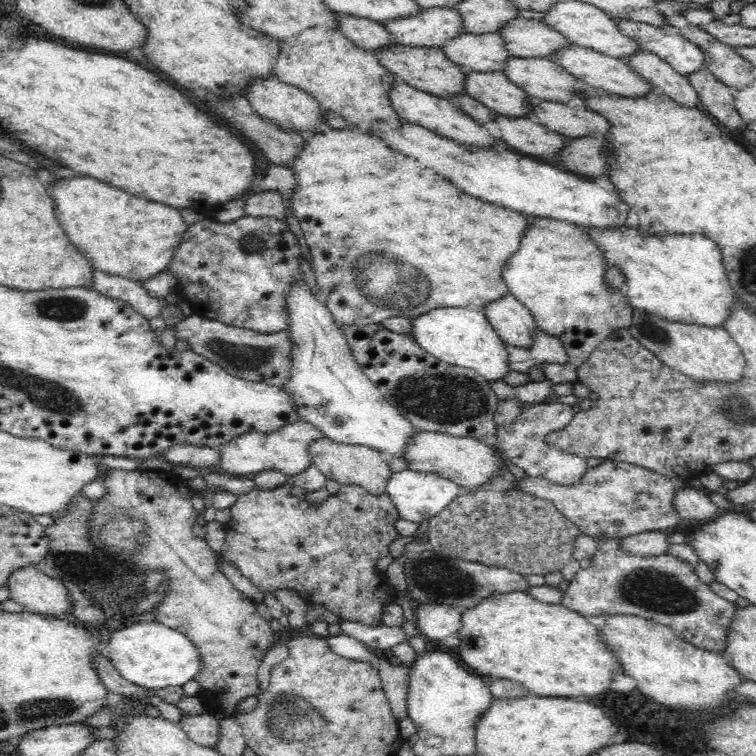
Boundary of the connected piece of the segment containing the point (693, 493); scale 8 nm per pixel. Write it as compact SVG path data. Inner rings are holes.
M684 487L674 495L673 507L675 512L684 520L709 521L713 516L719 515L724 510L718 508L710 499L694 487Z

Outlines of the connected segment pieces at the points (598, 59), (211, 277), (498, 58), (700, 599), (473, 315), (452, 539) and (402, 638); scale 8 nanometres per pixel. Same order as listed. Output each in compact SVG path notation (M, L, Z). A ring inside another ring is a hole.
M568 45L561 48L557 53L549 56L552 62L562 66L578 81L585 82L588 86L602 88L608 92L619 94L620 97L636 98L646 93L656 92L656 87L652 87L650 83L642 79L635 70L628 66L628 63L622 59L600 54L591 48L584 48L578 45Z
M244 215L234 222L222 223L216 220L198 220L188 225L185 237L182 237L167 270L176 278L176 288L185 293L185 300L201 317L226 323L228 326L240 326L259 332L274 334L285 330L289 322L285 309L285 294L289 286L302 277L300 256L302 251L292 231L282 220L269 216L251 217Z
M464 32L439 47L446 58L470 71L501 72L508 57L512 57L498 32L486 34Z
M595 537L597 551L590 568L580 569L563 592L561 605L586 616L600 616L602 613L639 616L670 627L678 636L694 646L707 651L722 653L727 641L727 628L736 610L736 603L716 595L694 573L694 565L684 563L678 557L666 553L658 556L636 556L621 549L623 538Z
M442 307L430 310L429 313L411 319L409 335L424 352L438 361L475 370L488 382L500 381L510 371L508 353L504 347L508 344L502 342L490 326L483 309Z
M474 490L474 491L462 491L461 494L454 498L454 501L450 502L442 512L439 512L436 516L433 516L429 520L429 527L427 529L426 540L430 542L432 550L444 553L450 556L450 558L460 558L462 561L478 562L485 566L497 567L498 569L504 568L513 570L518 574L542 574L546 575L549 572L561 572L561 570L569 564L572 560L572 552L574 550L574 542L576 538L580 536L581 528L574 524L570 519L566 518L565 514L550 501L546 501L540 498L536 498L529 493L517 492L517 491L504 491L504 492L492 492L492 490Z
M340 620L341 633L356 639L371 651L387 654L390 648L401 642L407 642L408 635L402 631L402 627L386 626L383 623L378 626L370 626L362 622Z

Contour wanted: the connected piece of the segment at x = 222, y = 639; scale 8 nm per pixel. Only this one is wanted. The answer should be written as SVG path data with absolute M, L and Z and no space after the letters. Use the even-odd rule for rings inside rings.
M109 468L109 469L106 469L106 471L104 472L104 474L103 474L102 478L100 478L100 480L102 481L102 484L104 484L104 486L106 487L106 490L108 492L106 492L106 496L104 496L104 498L102 498L102 500L98 500L98 502L94 503L94 506L93 506L93 509L92 509L92 512L91 512L91 515L89 518L89 524L88 524L89 525L89 540L91 540L91 543L94 546L97 546L98 548L100 548L100 550L103 550L104 554L116 554L116 556L112 556L112 557L117 557L119 560L126 560L126 562L134 562L134 566L136 566L136 568L134 568L134 572L144 572L144 574L150 574L150 572L156 572L157 570L164 571L164 579L163 580L168 580L168 582L166 582L166 584L168 584L168 590L166 590L164 597L156 605L156 608L154 610L154 620L156 622L159 622L160 624L163 624L164 626L169 626L170 628L173 628L174 630L177 630L178 632L185 634L190 639L190 642L193 642L197 646L198 652L200 653L201 662L203 662L203 663L201 664L201 671L198 671L194 675L193 679L196 680L196 682L198 682L198 684L200 684L201 693L198 696L200 696L203 699L206 706L209 708L209 712L211 714L214 714L217 711L222 711L224 713L227 713L228 715L235 714L237 712L236 704L238 704L238 702L240 702L243 698L248 698L248 696L257 696L260 692L259 688L258 688L258 680L256 679L257 670L258 670L258 667L260 666L260 663L262 662L262 659L264 658L266 652L268 652L269 648L273 648L273 646L275 645L273 643L275 632L272 631L272 629L270 628L270 621L264 619L256 611L256 610L258 610L257 602L255 602L251 598L248 598L243 592L236 590L234 588L234 585L227 579L227 576L224 576L224 573L219 569L218 558L216 558L216 554L208 546L208 543L204 539L200 539L192 533L192 526L194 526L194 524L196 522L201 521L201 513L194 509L192 498L194 498L195 492L190 488L190 486L188 485L188 483L185 479L178 476L177 474L172 473L170 470L168 470L168 471L164 471L164 470L134 471L134 470L132 470L130 472L128 470L117 470L116 468Z

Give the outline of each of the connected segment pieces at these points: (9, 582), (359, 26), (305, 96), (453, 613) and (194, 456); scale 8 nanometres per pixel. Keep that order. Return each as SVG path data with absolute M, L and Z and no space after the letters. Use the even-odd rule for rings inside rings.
M35 566L14 570L14 574L10 574L6 579L5 587L10 591L9 598L30 613L65 618L64 613L69 613L70 605L73 603L60 578L52 578Z
M339 14L338 28L350 42L361 49L372 48L374 51L379 51L396 44L383 24L370 21L368 18Z
M276 75L262 80L254 80L245 90L246 99L252 106L252 111L265 119L274 121L285 131L299 132L311 130L314 126L320 126L323 122L323 112L320 103L310 94L297 87L279 81Z
M436 602L419 603L414 607L416 625L424 637L442 640L461 629L464 608Z
M184 444L172 446L162 454L162 458L172 463L172 465L183 465L184 467L206 470L208 467L218 466L220 450Z

